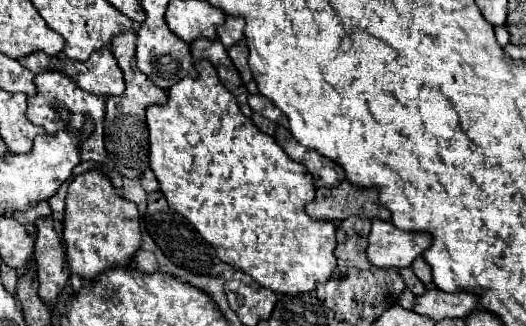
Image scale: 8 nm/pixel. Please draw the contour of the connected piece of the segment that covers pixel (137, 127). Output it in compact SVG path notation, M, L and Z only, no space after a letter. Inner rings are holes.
M134 31L120 33L112 37L112 53L124 73L126 81L126 91L122 95L110 95L106 97L106 123L104 123L104 143L106 143L106 153L108 155L148 155L148 129L146 129L146 119L144 111L148 105L164 105L164 89L156 87L140 69L136 67L134 59L134 41L136 35Z

